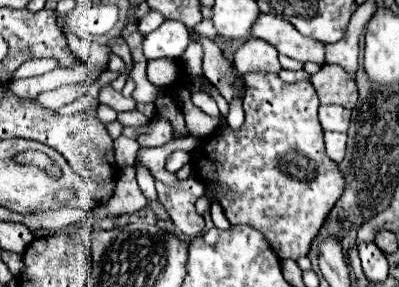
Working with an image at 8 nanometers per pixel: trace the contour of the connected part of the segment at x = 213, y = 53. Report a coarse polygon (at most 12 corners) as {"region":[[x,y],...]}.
{"region":[[192,31],[204,47],[202,73],[230,101],[236,95],[220,47]]}

